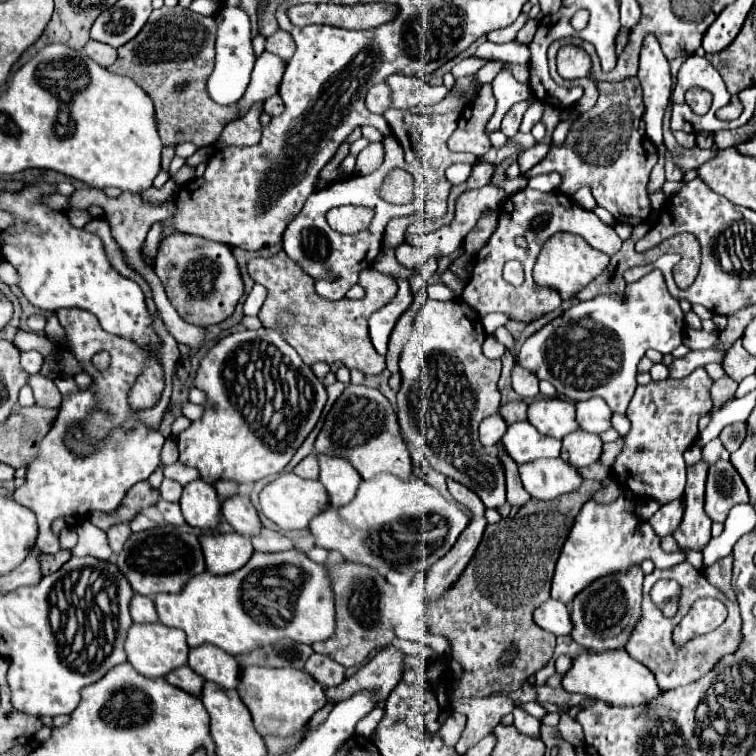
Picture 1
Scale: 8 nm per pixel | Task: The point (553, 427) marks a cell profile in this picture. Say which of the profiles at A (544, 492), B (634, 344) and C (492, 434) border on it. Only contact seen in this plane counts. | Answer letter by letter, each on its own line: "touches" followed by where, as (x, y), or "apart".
A: apart
B: touches (567, 398)
C: apart

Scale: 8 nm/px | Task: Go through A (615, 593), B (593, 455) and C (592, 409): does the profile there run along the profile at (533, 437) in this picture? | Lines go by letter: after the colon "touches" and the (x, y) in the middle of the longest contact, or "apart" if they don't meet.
A: apart
B: touches (560, 448)
C: apart

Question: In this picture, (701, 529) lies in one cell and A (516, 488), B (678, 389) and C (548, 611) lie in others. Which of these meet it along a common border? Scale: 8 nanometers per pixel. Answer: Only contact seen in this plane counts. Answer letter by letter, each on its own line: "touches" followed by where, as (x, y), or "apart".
A: apart
B: touches (685, 480)
C: apart

